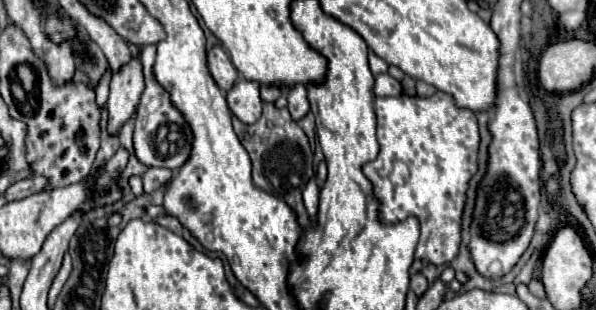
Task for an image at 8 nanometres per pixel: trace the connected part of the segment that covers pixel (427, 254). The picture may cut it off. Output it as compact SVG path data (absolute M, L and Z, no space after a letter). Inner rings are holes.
M435 92L429 98L407 94L375 98L375 112L381 152L377 160L365 164L363 172L373 182L375 196L381 200L381 220L395 224L407 216L417 216L421 222L421 238L415 258L433 264L449 264L459 252L465 192L471 176L477 172L479 128L475 112L459 108L453 96L445 92ZM395 160L405 162L411 170L403 186L389 182L391 164Z

